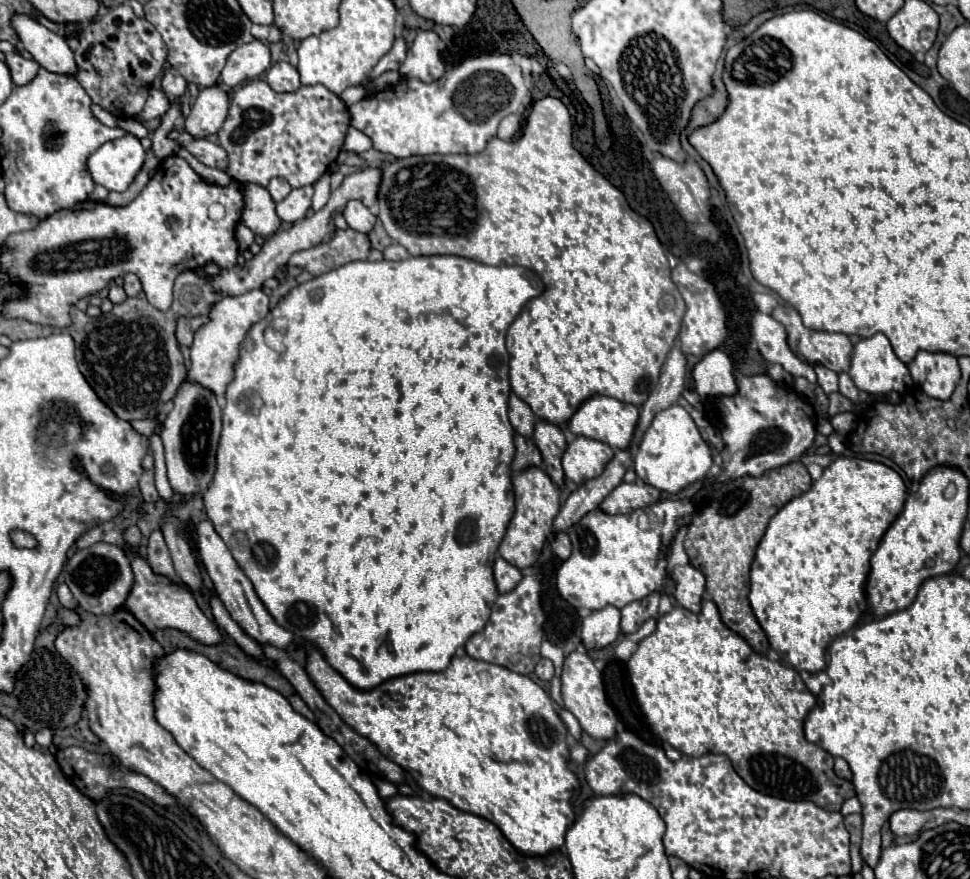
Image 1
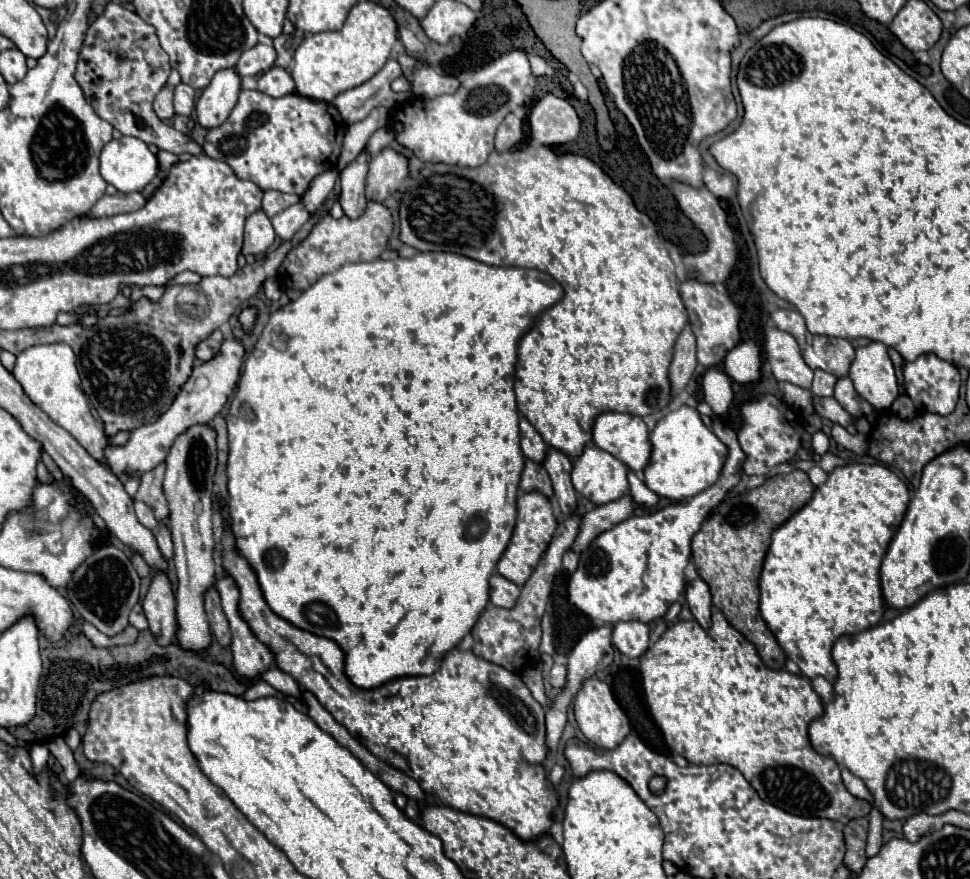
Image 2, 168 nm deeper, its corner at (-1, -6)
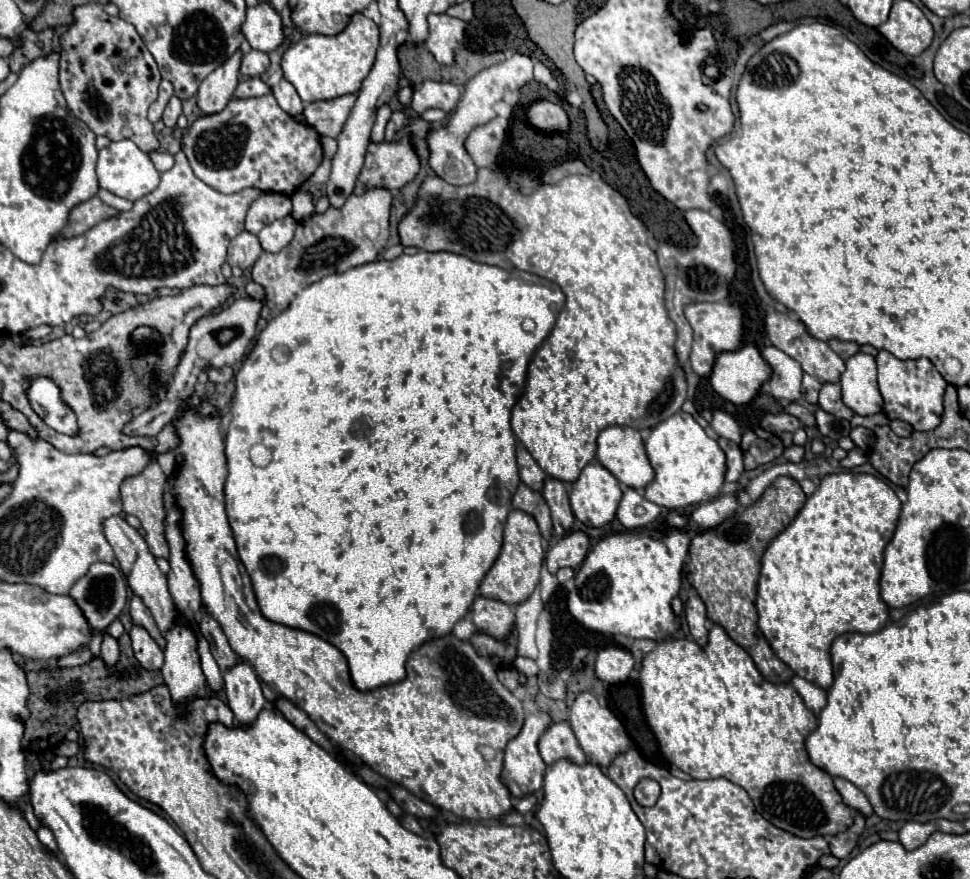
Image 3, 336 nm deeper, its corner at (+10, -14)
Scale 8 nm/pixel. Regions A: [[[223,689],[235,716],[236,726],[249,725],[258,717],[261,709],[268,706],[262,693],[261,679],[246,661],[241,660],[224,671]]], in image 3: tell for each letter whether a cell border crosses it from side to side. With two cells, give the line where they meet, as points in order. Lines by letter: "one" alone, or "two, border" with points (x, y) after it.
A: one

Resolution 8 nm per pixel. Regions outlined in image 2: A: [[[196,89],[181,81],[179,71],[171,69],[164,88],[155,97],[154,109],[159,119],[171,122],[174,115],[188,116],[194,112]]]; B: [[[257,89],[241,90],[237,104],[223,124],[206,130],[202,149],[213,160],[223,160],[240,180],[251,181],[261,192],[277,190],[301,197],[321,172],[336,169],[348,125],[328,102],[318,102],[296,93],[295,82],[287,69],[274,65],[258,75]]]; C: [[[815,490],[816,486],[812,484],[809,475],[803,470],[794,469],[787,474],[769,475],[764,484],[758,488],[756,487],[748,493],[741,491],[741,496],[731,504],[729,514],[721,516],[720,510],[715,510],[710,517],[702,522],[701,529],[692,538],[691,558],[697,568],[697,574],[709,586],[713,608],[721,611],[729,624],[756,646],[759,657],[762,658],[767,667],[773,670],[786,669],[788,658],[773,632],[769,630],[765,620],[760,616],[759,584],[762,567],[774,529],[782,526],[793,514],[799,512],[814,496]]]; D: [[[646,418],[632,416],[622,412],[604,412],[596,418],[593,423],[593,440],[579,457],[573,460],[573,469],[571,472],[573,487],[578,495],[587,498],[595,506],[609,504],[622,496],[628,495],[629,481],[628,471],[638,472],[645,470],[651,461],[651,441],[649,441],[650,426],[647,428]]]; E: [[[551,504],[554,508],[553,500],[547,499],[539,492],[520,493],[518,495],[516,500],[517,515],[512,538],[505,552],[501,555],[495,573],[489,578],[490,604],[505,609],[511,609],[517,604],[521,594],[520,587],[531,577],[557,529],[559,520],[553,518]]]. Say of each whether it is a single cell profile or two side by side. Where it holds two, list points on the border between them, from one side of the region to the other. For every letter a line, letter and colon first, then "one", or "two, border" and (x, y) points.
A: two, border (181, 81), (173, 90), (172, 101), (175, 114)
B: two, border (256, 89), (273, 97), (294, 92)
C: one
D: two, border (592, 443), (620, 459), (629, 469)
E: two, border (495, 572), (507, 579), (519, 587)

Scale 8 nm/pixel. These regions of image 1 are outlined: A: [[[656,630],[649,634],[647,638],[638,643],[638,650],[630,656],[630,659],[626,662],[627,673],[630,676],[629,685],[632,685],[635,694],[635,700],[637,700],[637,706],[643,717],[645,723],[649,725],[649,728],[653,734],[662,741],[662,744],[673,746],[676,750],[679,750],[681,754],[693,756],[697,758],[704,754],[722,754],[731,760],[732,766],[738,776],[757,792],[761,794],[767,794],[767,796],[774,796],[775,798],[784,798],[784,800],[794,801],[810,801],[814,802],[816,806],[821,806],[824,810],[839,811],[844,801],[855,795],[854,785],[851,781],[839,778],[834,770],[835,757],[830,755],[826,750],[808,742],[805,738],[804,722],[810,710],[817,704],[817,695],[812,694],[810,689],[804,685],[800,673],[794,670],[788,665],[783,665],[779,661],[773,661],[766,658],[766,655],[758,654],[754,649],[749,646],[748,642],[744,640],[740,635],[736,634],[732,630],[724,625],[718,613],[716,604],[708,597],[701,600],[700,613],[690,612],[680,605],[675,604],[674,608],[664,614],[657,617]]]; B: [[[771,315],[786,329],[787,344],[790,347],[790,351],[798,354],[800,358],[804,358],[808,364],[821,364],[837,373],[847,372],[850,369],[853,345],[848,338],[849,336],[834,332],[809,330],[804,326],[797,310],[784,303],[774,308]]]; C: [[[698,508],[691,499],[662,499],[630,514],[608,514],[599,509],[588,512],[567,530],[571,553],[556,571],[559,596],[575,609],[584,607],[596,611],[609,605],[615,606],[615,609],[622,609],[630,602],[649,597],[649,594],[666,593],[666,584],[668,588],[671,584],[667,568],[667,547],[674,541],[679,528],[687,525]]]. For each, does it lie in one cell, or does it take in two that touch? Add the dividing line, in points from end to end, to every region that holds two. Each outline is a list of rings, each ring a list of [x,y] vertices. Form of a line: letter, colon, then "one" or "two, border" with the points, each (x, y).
A: one
B: one
C: one

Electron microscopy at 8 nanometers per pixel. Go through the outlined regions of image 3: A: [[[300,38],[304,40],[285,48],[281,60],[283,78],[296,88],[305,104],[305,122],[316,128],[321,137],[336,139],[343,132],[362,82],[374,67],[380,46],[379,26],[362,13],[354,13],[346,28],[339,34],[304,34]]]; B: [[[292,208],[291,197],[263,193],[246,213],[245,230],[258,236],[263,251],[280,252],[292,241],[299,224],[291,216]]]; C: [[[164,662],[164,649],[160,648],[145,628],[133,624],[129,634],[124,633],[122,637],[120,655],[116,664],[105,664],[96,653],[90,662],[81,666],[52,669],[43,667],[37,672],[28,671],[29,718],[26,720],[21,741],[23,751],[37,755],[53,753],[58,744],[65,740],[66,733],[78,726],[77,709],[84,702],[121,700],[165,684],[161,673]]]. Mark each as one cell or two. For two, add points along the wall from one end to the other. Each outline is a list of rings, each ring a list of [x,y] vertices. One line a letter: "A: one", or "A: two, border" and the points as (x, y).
A: two, border (356, 93), (345, 93), (337, 97), (311, 101), (305, 104)
B: two, border (290, 215), (285, 215), (268, 223), (256, 234)
C: two, border (129, 634), (135, 659), (146, 669), (157, 669), (160, 671)

